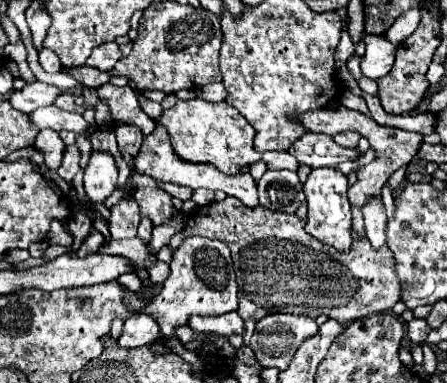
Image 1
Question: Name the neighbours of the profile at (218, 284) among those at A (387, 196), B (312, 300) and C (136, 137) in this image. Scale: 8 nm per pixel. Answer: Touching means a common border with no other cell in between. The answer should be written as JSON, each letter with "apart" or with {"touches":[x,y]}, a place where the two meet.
{"A":"apart","B":{"touches":[231,259]},"C":"apart"}

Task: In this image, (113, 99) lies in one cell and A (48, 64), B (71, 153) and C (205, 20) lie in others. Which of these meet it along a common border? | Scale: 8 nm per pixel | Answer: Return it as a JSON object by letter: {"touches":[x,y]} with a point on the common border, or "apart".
{"A":"apart","B":"apart","C":{"touches":[102,84]}}

